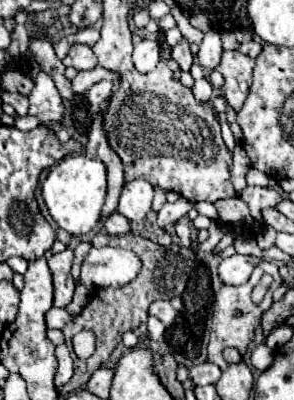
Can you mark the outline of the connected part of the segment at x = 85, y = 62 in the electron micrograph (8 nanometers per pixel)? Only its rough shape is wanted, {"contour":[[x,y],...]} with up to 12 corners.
{"contour":[[73,43],[65,65],[87,71],[97,65],[91,47]]}

